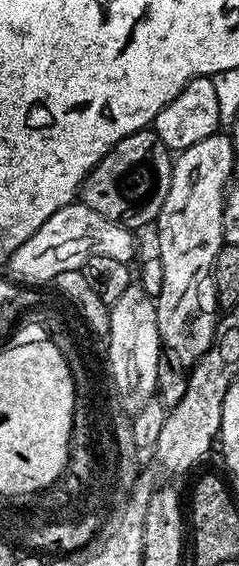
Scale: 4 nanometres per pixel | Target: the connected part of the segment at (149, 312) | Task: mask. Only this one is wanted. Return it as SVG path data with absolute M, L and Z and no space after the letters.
M131 282L120 302L110 305L110 334L105 344L106 364L110 367L110 376L118 391L117 403L135 414L148 401L155 399L158 361L164 356L162 335L158 329L158 305L155 297L143 290L141 283Z

